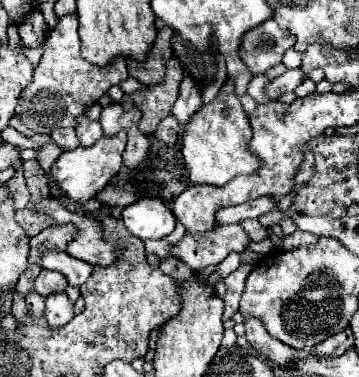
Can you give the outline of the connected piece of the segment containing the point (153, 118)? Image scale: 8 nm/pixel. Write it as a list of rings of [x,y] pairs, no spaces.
[[[170,57],[166,61],[166,75],[162,83],[158,85],[144,85],[136,93],[126,93],[122,103],[130,107],[136,103],[142,109],[142,119],[140,119],[140,131],[144,135],[152,135],[152,131],[158,127],[158,123],[170,115],[170,109],[178,97],[178,87],[182,81],[182,67],[176,57]]]

